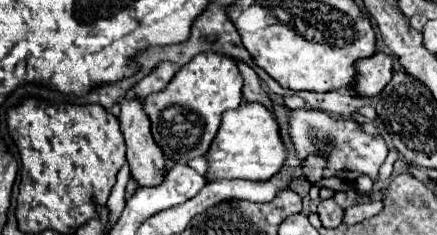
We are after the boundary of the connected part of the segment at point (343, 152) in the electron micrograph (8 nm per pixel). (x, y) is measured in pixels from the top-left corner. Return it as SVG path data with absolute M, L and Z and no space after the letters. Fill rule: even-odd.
M295 109L289 115L291 127L289 135L299 151L299 159L305 159L309 153L329 153L329 165L325 169L325 177L341 175L343 167L357 167L357 173L369 175L373 181L379 177L379 167L387 159L387 143L381 135L367 135L359 129L359 125L351 119L331 119L323 111L315 109Z

